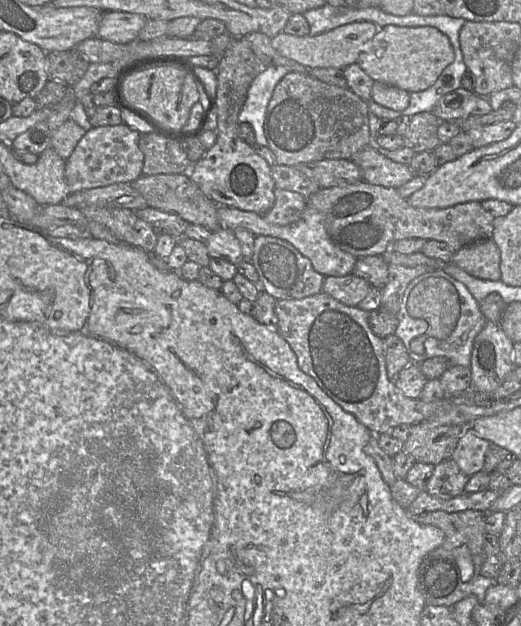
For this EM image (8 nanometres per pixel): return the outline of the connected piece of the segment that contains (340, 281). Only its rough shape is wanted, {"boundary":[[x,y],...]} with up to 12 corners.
{"boundary":[[350,273],[325,276],[321,292],[357,306],[371,285]]}

